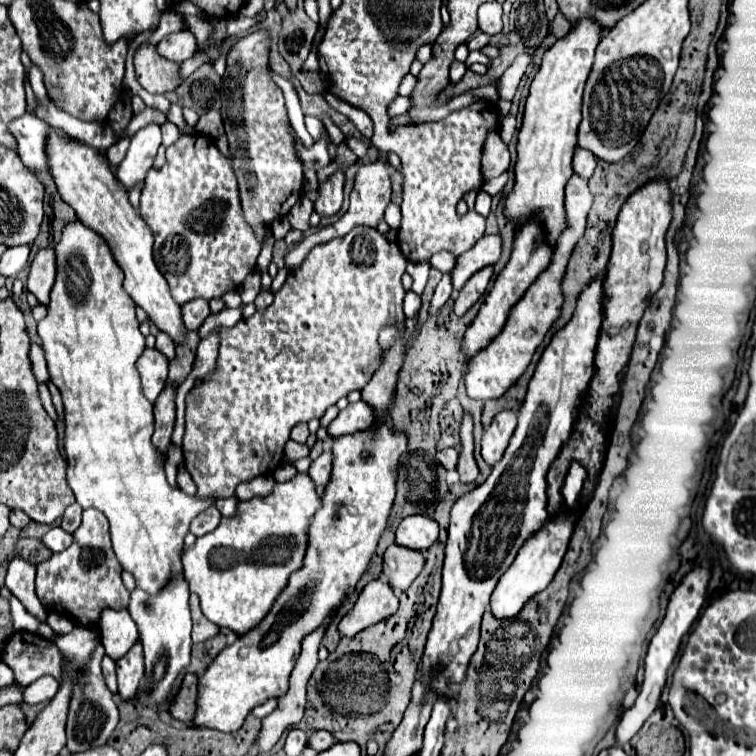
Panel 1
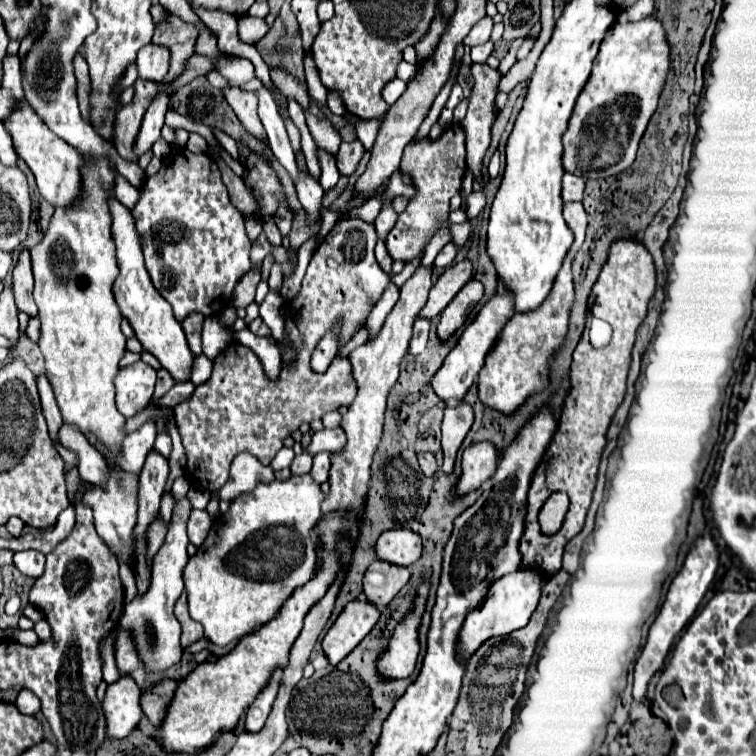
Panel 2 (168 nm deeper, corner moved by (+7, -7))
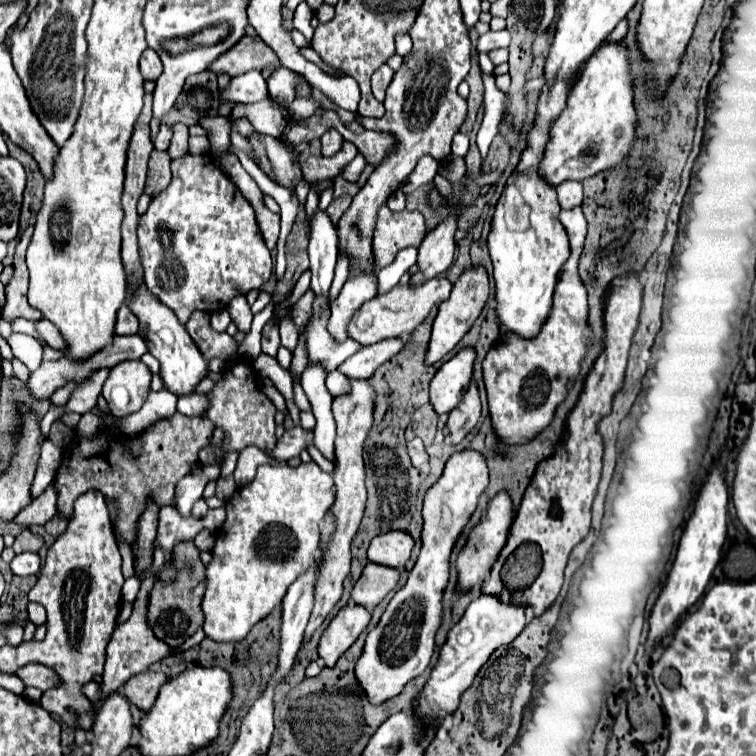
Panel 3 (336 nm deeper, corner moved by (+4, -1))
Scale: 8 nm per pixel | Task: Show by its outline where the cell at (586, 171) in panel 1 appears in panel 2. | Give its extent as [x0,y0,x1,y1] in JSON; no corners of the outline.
[562,172,584,202]

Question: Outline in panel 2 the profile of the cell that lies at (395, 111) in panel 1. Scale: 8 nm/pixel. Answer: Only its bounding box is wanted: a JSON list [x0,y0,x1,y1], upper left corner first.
[346,114,382,150]

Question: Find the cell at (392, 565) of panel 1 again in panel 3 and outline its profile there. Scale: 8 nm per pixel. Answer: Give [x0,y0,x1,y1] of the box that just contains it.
[351,564,399,608]

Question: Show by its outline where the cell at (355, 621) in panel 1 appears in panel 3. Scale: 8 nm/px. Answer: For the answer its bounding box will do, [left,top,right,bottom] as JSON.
[317,604,371,668]

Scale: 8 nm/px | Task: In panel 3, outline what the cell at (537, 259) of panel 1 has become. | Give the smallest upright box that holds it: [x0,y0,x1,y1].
[429,348,475,414]

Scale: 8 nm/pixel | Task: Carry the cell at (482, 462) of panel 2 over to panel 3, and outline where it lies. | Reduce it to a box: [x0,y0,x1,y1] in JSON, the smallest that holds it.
[355,450,489,706]

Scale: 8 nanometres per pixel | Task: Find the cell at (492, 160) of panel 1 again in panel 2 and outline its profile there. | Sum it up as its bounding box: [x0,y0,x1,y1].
[462,64,500,188]

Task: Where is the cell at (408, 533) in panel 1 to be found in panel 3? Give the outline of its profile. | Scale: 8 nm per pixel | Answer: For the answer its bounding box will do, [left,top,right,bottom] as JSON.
[367,532,413,568]

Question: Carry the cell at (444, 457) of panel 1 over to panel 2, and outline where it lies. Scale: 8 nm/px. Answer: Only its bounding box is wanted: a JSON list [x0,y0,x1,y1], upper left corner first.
[418,452,438,476]

